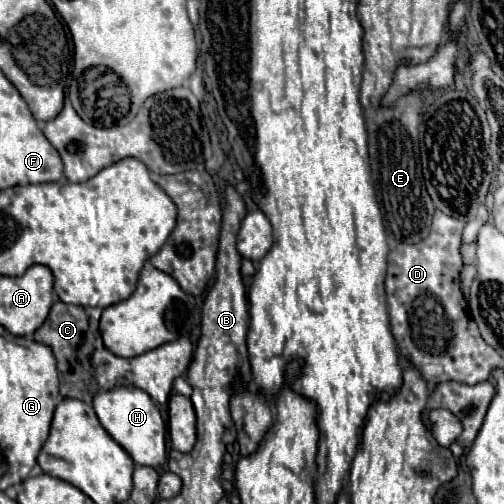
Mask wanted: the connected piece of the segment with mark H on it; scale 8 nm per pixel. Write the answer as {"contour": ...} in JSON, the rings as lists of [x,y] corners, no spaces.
{"contour":[[[116,387],[110,391],[100,391],[94,397],[94,411],[102,427],[112,435],[116,443],[120,443],[128,451],[134,463],[158,467],[166,461],[166,425],[158,405],[146,391],[140,391],[136,387]]]}

